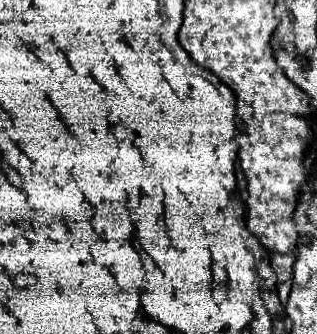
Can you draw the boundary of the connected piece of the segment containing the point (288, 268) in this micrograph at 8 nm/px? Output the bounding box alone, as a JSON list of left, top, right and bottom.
[272,254,296,284]

